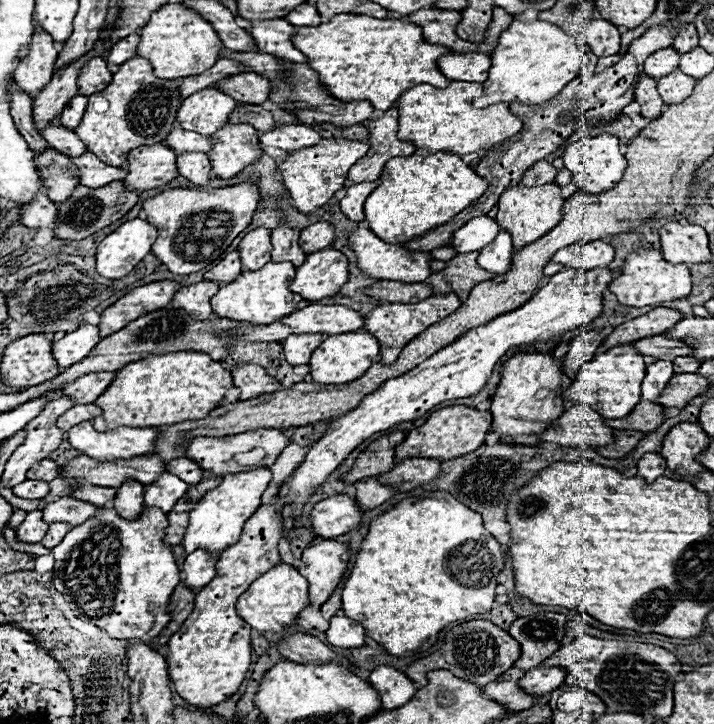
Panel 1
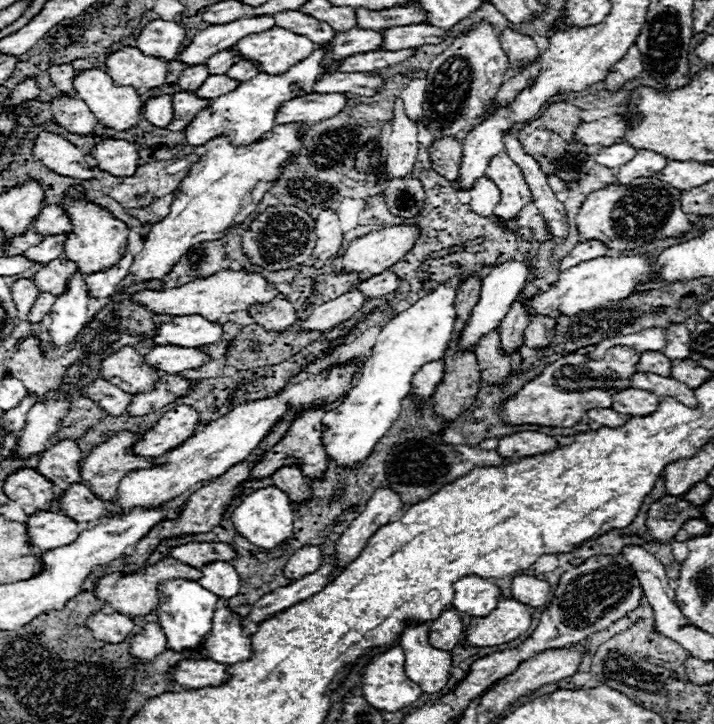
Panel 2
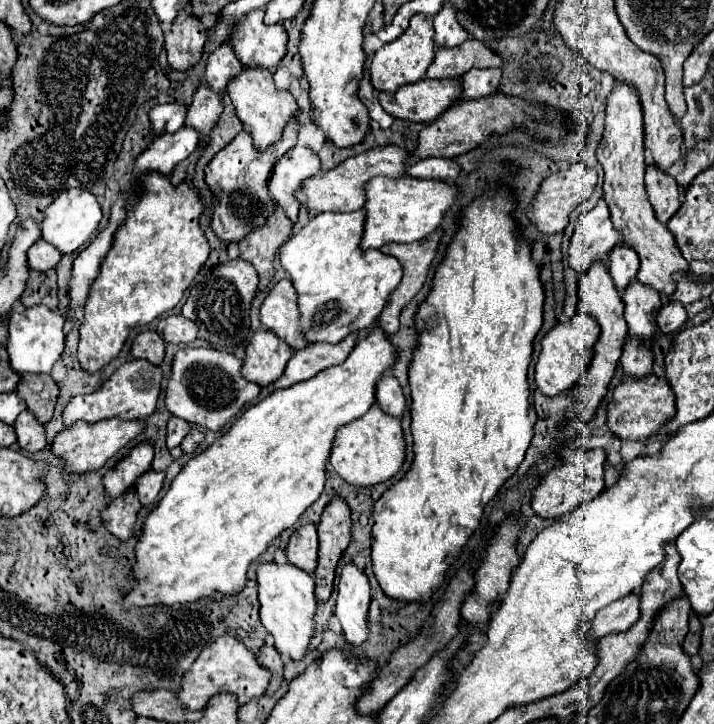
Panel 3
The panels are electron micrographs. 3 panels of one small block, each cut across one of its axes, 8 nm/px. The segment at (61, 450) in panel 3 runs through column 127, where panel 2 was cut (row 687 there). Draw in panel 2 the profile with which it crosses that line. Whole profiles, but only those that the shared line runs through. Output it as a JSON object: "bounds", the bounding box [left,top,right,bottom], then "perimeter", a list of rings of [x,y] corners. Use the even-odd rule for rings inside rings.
{"bounds":[400,624,452,694],"perimeter":[[[412,624],[400,636],[400,646],[404,650],[406,676],[416,682],[426,694],[444,690],[448,674],[452,668],[450,652],[432,648],[428,642],[428,626]]]}

